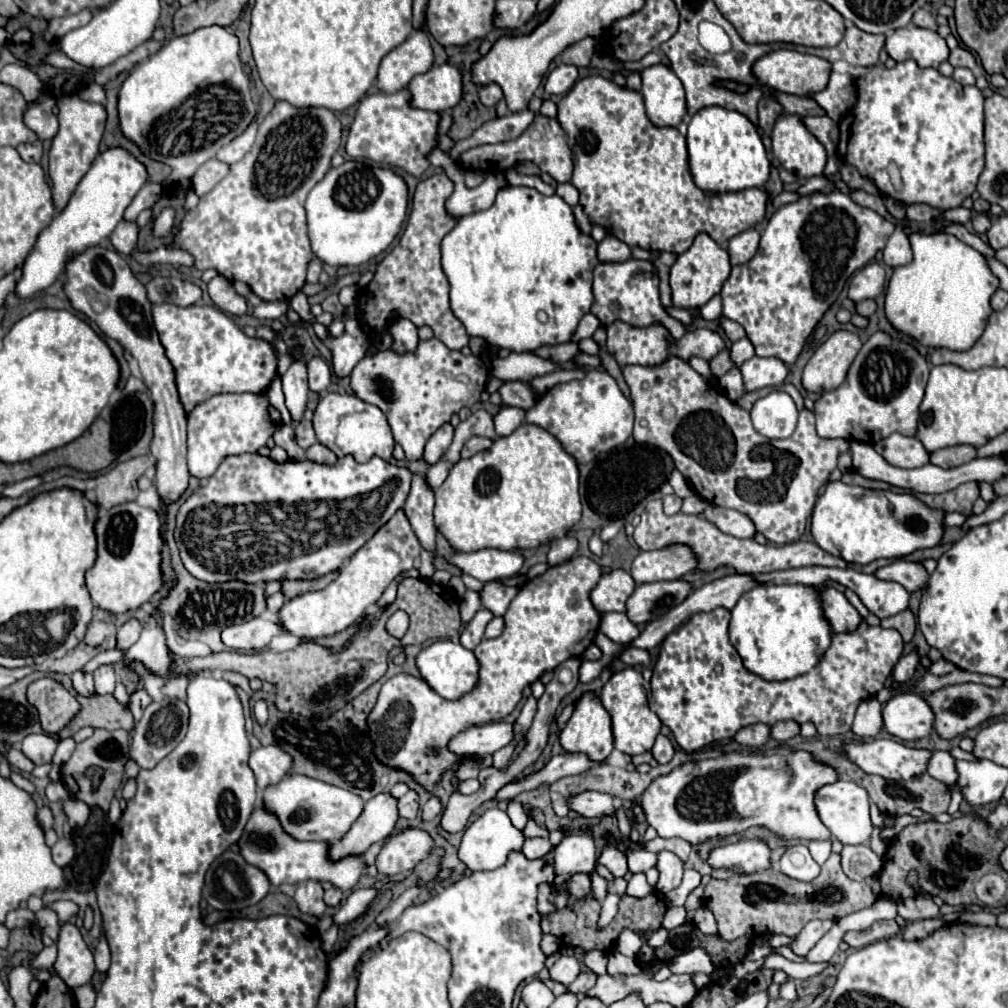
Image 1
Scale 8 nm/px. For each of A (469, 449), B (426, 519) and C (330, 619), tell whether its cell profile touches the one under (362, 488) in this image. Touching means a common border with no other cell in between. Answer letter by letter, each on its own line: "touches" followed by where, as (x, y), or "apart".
A: apart
B: touches (408, 492)
C: touches (369, 539)

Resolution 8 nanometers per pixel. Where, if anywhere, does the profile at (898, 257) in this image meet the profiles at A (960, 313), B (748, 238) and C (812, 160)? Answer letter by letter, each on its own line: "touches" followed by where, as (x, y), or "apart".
A: touches (912, 253)
B: apart
C: apart

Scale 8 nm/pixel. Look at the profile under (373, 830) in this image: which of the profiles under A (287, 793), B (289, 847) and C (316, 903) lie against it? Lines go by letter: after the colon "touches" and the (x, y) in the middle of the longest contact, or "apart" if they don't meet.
A: touches (352, 825)
B: touches (341, 856)
C: apart

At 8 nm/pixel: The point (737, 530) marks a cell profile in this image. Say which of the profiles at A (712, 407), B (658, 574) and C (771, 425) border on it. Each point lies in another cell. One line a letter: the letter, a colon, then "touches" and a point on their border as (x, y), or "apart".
A: touches (738, 511)
B: apart
C: apart

